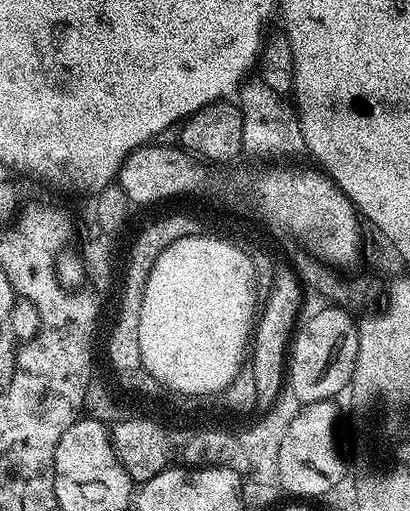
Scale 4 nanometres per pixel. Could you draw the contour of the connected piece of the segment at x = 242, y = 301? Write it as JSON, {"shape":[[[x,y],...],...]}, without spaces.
{"shape":[[[211,235],[190,236],[178,239],[172,245],[162,250],[157,256],[156,265],[151,271],[152,294],[144,300],[144,357],[150,358],[151,368],[161,373],[164,379],[173,384],[173,393],[179,389],[190,392],[205,392],[208,388],[217,388],[236,372],[236,360],[240,360],[240,348],[244,348],[244,333],[248,332],[247,315],[250,314],[250,268],[251,260],[246,258],[240,244],[231,241],[219,243]]]}

